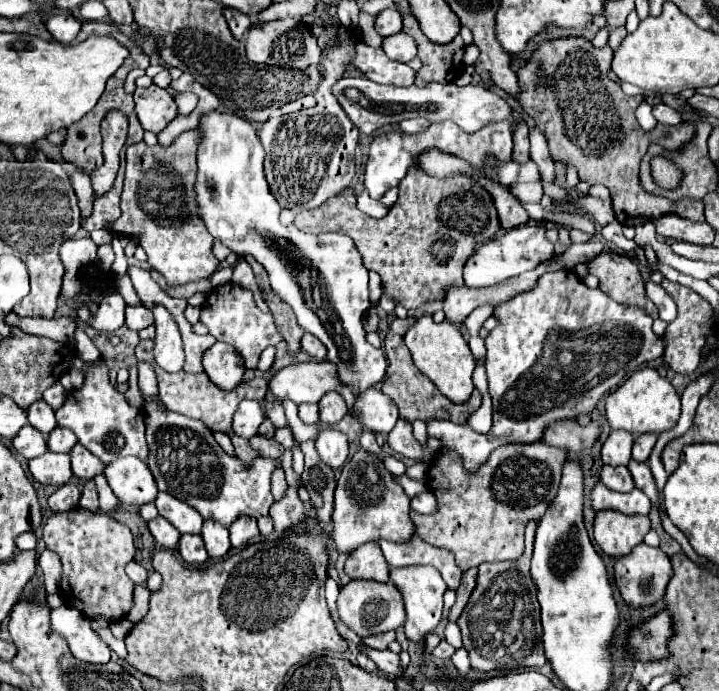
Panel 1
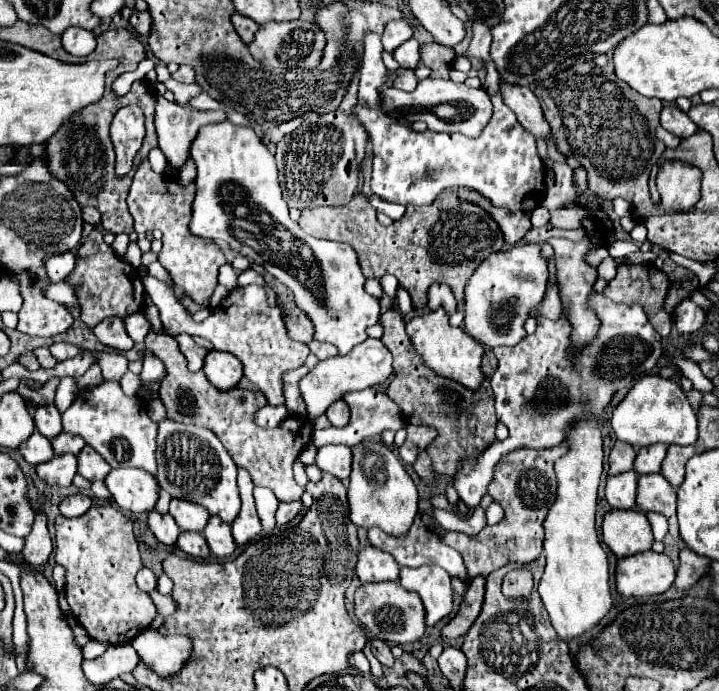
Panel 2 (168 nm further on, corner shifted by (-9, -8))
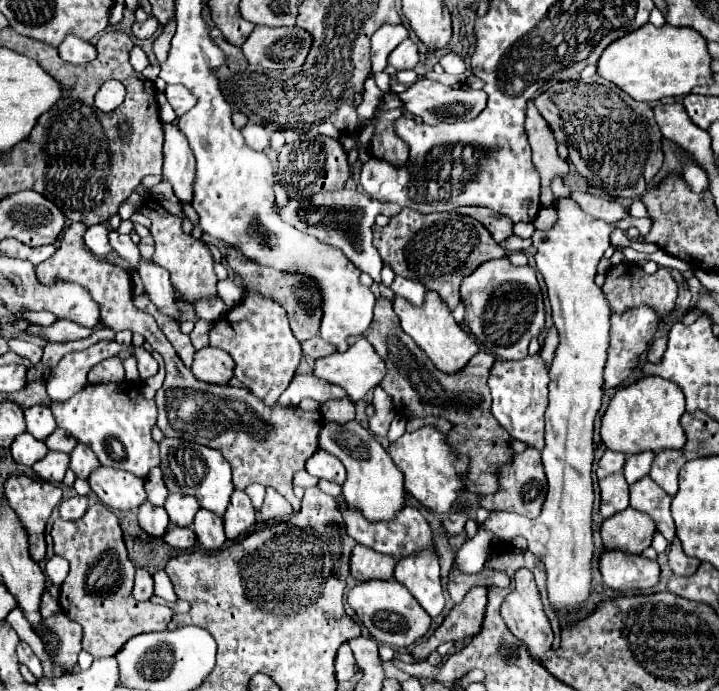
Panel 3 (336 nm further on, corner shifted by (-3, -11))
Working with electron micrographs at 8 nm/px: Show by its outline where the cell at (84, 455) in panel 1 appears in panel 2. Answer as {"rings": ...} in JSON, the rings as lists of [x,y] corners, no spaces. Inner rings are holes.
{"rings":[[[89,445],[83,447],[83,451],[79,453],[77,461],[79,461],[79,473],[81,473],[85,479],[89,479],[89,481],[103,479],[103,477],[107,477],[107,473],[111,471],[109,463],[107,463],[95,449],[91,449]]]}

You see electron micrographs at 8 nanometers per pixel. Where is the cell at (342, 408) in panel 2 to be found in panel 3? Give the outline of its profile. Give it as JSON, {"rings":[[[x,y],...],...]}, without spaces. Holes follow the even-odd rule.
{"rings":[[[347,398],[343,400],[329,400],[319,408],[325,422],[337,422],[347,424],[349,420],[355,420],[355,404]]]}

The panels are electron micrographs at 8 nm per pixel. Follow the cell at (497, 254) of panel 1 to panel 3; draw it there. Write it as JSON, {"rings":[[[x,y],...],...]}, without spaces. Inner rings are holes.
{"rings":[[[509,258],[489,260],[469,274],[461,284],[461,302],[465,304],[465,326],[469,332],[503,360],[521,360],[533,336],[539,336],[545,324],[543,294],[537,274],[531,266],[515,266]]]}

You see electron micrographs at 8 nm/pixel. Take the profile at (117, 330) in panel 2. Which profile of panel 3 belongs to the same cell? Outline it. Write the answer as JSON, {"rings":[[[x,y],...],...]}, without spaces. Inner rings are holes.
{"rings":[[[101,340],[87,350],[67,354],[47,378],[47,394],[53,402],[65,402],[87,384],[87,372],[105,358],[121,354],[121,344],[115,340]]]}

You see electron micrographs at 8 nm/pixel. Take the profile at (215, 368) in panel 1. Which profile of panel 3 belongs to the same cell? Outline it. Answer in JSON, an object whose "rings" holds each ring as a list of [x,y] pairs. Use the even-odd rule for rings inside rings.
{"rings":[[[209,346],[195,352],[191,372],[201,382],[227,384],[233,378],[233,368],[235,368],[235,362],[227,352]]]}

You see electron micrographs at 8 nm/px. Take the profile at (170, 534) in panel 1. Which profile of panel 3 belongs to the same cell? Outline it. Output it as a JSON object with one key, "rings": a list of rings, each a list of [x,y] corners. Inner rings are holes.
{"rings":[[[143,502],[139,506],[139,526],[155,538],[165,536],[167,528],[169,528],[169,516],[165,512],[165,508],[157,508],[151,502]]]}

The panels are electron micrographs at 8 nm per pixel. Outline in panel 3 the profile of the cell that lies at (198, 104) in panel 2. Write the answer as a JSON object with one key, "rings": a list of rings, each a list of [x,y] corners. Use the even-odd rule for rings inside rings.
{"rings":[[[167,86],[165,96],[169,100],[169,104],[173,106],[177,116],[183,116],[187,110],[193,108],[193,104],[197,104],[195,96],[191,92],[187,92],[185,86]]]}

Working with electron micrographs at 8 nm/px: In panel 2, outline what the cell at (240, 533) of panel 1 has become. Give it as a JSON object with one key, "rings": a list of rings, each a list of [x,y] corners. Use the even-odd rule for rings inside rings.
{"rings":[[[239,469],[239,495],[241,495],[241,511],[233,521],[233,539],[237,545],[245,545],[253,537],[261,533],[261,521],[255,511],[253,499],[253,481],[245,469]]]}

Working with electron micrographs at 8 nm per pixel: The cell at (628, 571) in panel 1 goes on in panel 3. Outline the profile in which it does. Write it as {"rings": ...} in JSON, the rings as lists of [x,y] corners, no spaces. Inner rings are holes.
{"rings":[[[603,552],[599,560],[599,570],[605,586],[631,592],[631,590],[647,590],[659,582],[659,564],[657,560],[649,560],[645,556],[625,554],[625,552]]]}

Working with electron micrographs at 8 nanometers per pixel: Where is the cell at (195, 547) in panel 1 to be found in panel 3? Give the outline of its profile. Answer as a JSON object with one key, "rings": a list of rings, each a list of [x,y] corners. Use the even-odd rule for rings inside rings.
{"rings":[[[171,526],[167,530],[167,534],[163,536],[163,540],[173,546],[173,548],[181,548],[181,550],[193,550],[197,544],[195,532],[191,528],[179,528],[179,526]]]}

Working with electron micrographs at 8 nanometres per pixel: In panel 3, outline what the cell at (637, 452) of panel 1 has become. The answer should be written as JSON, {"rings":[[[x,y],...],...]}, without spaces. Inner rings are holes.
{"rings":[[[641,452],[641,454],[629,456],[627,462],[625,462],[625,468],[623,468],[625,480],[627,480],[629,484],[635,484],[635,482],[641,480],[643,476],[647,476],[649,470],[651,470],[653,458],[655,458],[653,452]]]}

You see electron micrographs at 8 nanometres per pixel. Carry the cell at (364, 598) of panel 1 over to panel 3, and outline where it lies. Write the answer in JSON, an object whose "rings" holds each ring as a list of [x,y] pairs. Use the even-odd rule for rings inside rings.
{"rings":[[[371,580],[361,582],[347,594],[349,606],[355,610],[359,622],[369,630],[369,634],[383,644],[389,644],[393,648],[407,648],[413,642],[417,642],[431,626],[429,614],[419,606],[419,602],[411,596],[411,592],[399,584],[397,580]]]}

